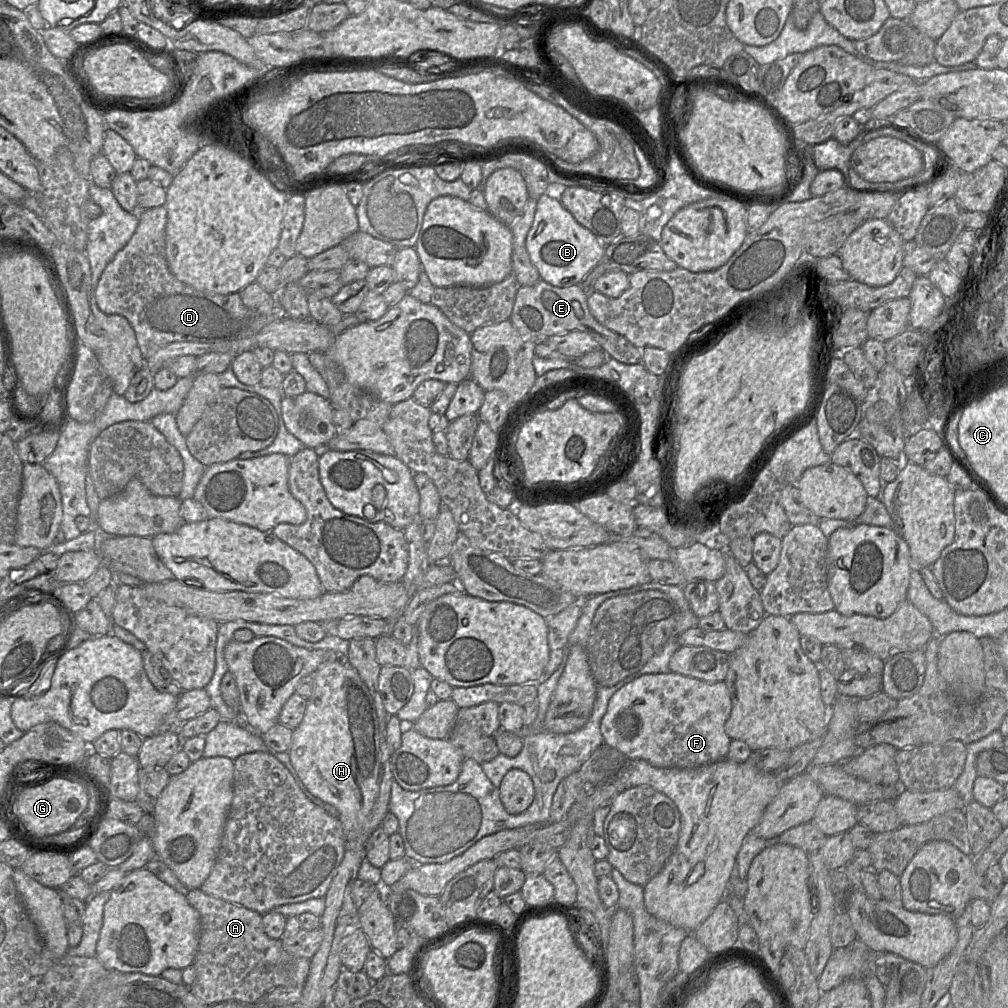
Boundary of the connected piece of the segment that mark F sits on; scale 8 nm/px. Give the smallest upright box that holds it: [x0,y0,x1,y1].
[601,672,732,768]

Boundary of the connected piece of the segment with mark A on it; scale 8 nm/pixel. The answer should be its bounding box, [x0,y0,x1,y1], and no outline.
[186,888,310,1005]

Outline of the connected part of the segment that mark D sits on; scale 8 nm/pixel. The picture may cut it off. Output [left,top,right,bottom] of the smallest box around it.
[95,205,284,360]

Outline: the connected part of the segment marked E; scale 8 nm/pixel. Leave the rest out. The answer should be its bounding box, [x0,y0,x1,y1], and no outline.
[510,279,643,364]

